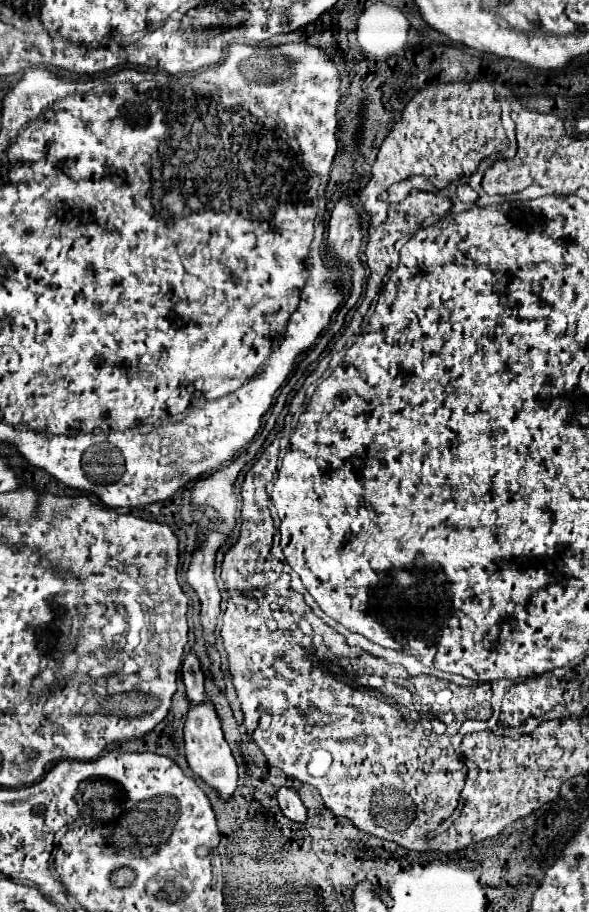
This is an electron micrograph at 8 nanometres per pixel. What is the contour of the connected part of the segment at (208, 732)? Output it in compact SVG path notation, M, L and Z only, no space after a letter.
M209 699L189 707L185 721L185 757L189 761L189 767L193 769L193 775L205 779L207 785L215 787L221 799L229 799L233 795L233 791L237 789L237 763L223 737L215 705Z

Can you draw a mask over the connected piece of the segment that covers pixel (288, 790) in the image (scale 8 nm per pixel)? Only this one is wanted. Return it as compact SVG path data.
M279 787L277 801L279 801L279 807L285 813L285 817L289 817L291 821L297 821L297 823L305 821L303 801L301 801L299 793L293 787Z

